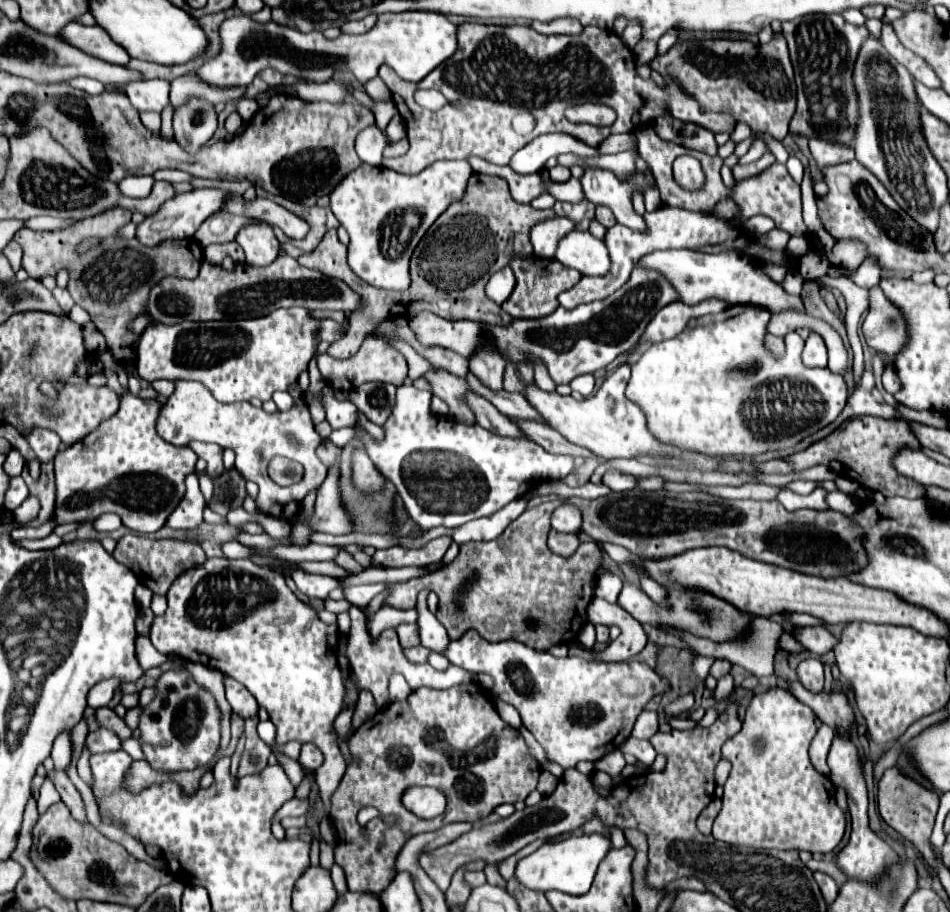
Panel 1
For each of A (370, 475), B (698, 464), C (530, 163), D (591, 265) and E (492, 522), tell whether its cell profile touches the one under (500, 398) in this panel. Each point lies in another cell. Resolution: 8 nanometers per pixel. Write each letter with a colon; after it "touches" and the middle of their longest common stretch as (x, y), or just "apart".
A: apart
B: touches (536, 409)
C: apart
D: apart
E: apart

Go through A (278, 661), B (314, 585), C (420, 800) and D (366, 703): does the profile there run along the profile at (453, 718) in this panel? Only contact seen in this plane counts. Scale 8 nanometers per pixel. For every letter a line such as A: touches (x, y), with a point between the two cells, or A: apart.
A: touches (335, 789)
B: apart
C: touches (412, 811)
D: touches (365, 721)

